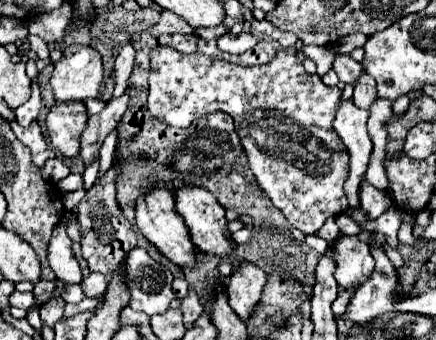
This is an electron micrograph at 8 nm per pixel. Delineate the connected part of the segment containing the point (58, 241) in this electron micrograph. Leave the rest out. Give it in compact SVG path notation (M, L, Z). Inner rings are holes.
M70 215L62 216L58 227L52 233L50 245L48 245L48 261L50 261L50 267L54 269L56 277L60 281L64 281L66 285L80 283L82 281L80 265L78 265L78 261L74 257L74 251L72 251L72 241L66 235L66 227L68 227L68 221L70 219L72 219Z

